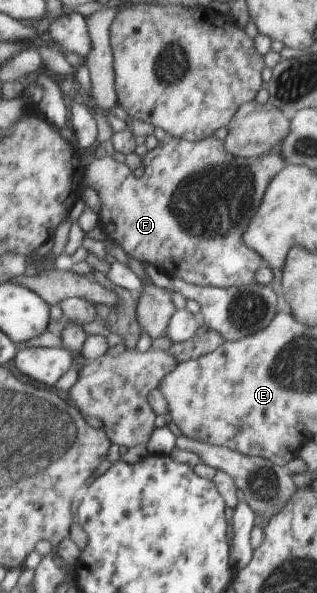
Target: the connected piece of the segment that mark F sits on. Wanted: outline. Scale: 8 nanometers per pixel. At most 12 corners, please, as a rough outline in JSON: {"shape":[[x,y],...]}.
{"shape":[[215,136],[85,167],[98,227],[188,284],[258,284],[242,233],[287,163]]}

